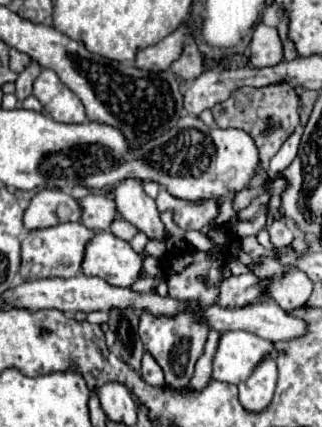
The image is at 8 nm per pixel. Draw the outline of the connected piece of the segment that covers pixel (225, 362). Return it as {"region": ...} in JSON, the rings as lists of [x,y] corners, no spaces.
{"region":[[[225,331],[219,339],[217,353],[213,357],[213,379],[225,383],[245,381],[253,369],[269,355],[275,345],[247,331]]]}

